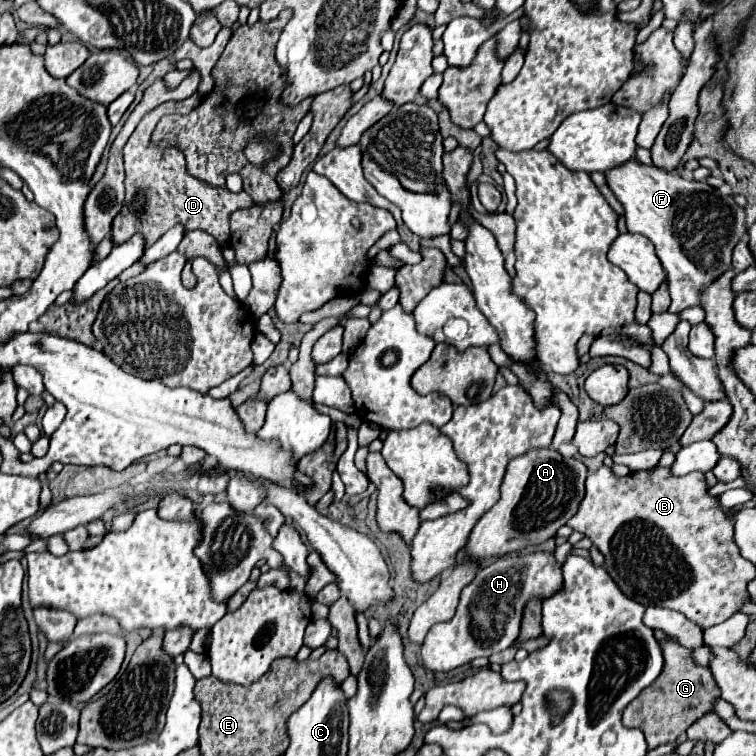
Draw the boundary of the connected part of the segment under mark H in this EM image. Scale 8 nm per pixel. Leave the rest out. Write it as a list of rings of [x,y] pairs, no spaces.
[[[534,552],[534,554],[510,554],[504,558],[494,560],[492,564],[478,570],[474,580],[462,590],[460,604],[456,608],[456,614],[450,622],[436,624],[432,632],[428,632],[428,638],[422,644],[422,660],[424,666],[432,672],[450,672],[462,664],[468,664],[470,660],[478,656],[492,656],[496,652],[506,650],[520,634],[520,614],[524,610],[524,602],[532,596],[548,598],[552,596],[562,584],[560,566],[554,562],[552,554],[546,552]]]

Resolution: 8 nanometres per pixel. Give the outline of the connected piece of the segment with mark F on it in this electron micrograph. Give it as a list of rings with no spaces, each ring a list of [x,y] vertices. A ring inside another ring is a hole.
[[[630,158],[628,162],[606,170],[604,172],[606,182],[610,190],[614,192],[616,200],[624,208],[624,218],[626,218],[626,228],[628,232],[638,232],[644,234],[654,246],[656,246],[656,256],[660,258],[666,276],[668,276],[668,288],[672,296],[670,312],[676,314],[688,306],[698,306],[698,292],[700,286],[712,282],[712,278],[718,278],[724,270],[730,268],[730,254],[736,242],[746,234],[746,212],[740,204],[730,194],[720,196],[720,192],[706,182],[698,180],[686,180],[678,174],[668,174],[656,166],[646,166],[638,162],[636,158]]]

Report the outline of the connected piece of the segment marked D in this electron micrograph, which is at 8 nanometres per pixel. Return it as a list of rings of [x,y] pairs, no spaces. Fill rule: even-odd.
[[[192,94],[186,100],[180,102],[164,102],[158,108],[154,108],[150,114],[146,114],[140,124],[136,126],[134,134],[124,146],[124,168],[126,168],[126,198],[122,204],[122,210],[112,220],[112,244],[120,246],[122,242],[128,242],[134,234],[144,236],[144,248],[152,246],[164,232],[168,232],[172,226],[182,224],[186,232],[190,230],[204,230],[216,238],[220,246],[226,246],[230,234],[228,234],[228,214],[240,208],[248,208],[254,202],[248,198],[248,194],[232,194],[228,188],[214,188],[198,178],[192,178],[186,174],[184,166],[184,154],[176,148],[158,150],[150,144],[150,134],[158,120],[166,114],[188,115],[202,100],[202,94]]]

